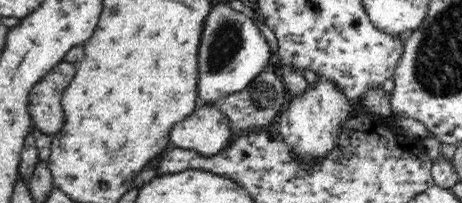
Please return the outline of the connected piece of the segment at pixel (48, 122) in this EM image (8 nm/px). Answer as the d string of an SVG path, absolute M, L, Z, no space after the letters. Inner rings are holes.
M59 62L29 92L29 113L39 134L53 136L64 126L61 96L75 75L75 63Z

